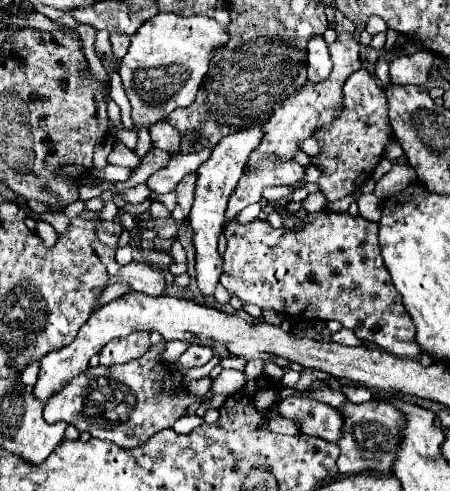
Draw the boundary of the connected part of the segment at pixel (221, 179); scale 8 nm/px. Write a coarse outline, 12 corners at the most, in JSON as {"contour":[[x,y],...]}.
{"contour":[[262,125],[224,137],[196,171],[196,281],[214,295],[218,237]]}

